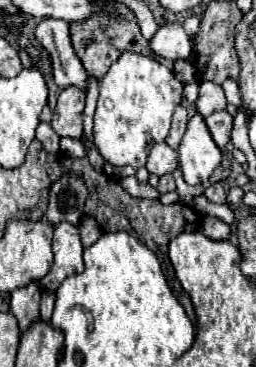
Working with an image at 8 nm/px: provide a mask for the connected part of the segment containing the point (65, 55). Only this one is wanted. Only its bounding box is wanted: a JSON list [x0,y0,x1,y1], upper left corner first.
[35,18,89,90]

